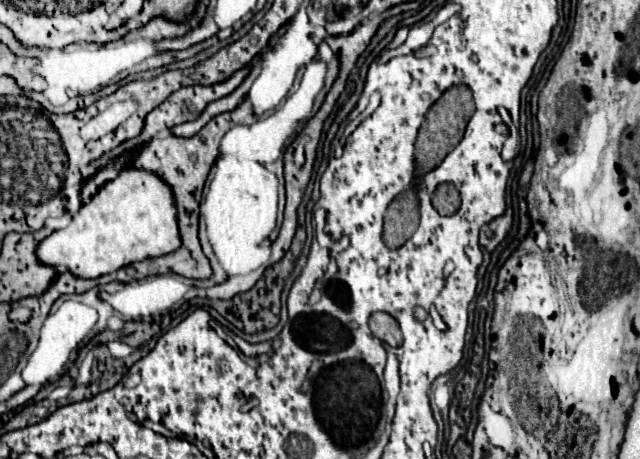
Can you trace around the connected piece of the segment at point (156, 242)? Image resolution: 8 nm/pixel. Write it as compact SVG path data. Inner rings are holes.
M132 166L120 170L114 180L106 182L98 190L98 194L94 194L92 200L78 210L78 216L72 218L68 228L52 232L48 238L44 238L36 250L36 256L42 264L62 264L80 278L98 278L102 274L116 272L128 264L176 252L176 248L180 248L180 230L176 228L176 200L172 196L172 186L164 178L156 176L156 172Z

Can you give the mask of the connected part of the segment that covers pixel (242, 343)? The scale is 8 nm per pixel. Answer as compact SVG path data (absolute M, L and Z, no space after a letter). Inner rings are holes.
M232 334L235 343L237 344L238 349L245 356L259 356L267 352L267 342L262 342L258 344L250 344L241 337Z

